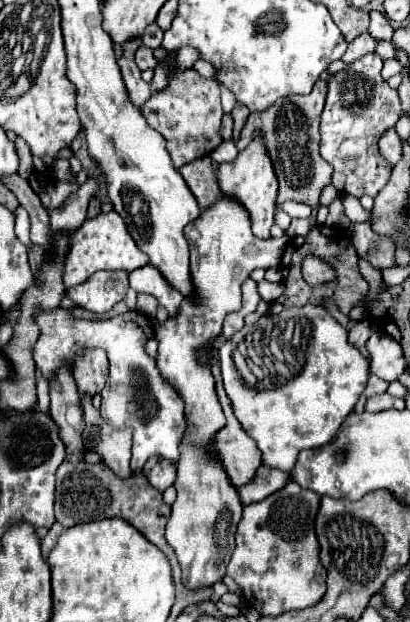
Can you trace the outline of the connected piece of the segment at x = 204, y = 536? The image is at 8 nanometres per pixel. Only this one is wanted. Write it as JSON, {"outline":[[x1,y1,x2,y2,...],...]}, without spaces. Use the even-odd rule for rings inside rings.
{"outline":[[218,199,210,211,202,211,196,221,188,223,184,235,190,245,190,271,196,287,196,303,184,301,178,319,168,319,162,325,154,321,154,337,158,341,158,369,184,395,188,423,182,439,178,477,174,483,178,497,172,505,172,515,166,525,166,541,178,555,182,583,190,591,198,591,204,587,214,587,226,575,226,565,234,551,236,525,242,513,236,487,230,487,226,473,210,459,206,451,210,439,214,439,214,431,218,431,218,427,224,423,224,413,214,391,210,367,198,363,198,347,206,347,210,337,218,337,224,317,232,311,238,311,242,301,240,285,244,279,250,277,254,269,278,267,282,251,288,243,288,235,268,241,254,239,244,207,232,199]]}

